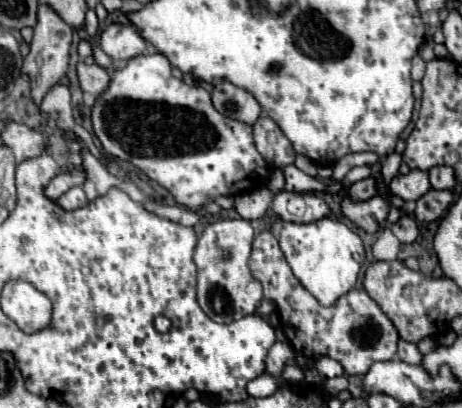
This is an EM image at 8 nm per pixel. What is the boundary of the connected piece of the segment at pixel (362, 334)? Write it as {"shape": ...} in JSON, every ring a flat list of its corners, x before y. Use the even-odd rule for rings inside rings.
{"shape":[[264,231,254,239,250,271,254,273,254,279,260,281,264,299,276,307,284,335,296,353,308,359,322,355,332,357,342,365,346,375,364,375,372,363,394,359,398,349,398,331,378,303,372,301,364,289,352,289,334,305,322,307,294,277,276,237,270,231]]}

